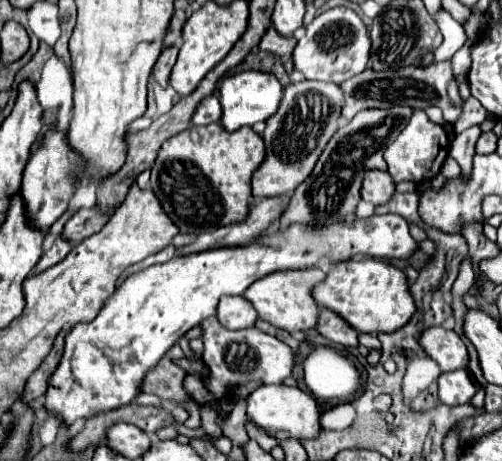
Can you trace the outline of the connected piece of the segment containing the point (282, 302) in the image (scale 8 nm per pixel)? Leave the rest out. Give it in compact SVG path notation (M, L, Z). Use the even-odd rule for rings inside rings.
M310 267L310 269L302 269L302 271L278 271L276 275L268 275L268 279L258 279L256 283L252 283L252 287L248 287L248 291L244 291L244 297L252 303L252 307L256 309L258 317L284 329L300 342L306 339L308 329L314 329L318 323L318 305L312 299L312 287L316 283L320 283L324 279L324 271Z

